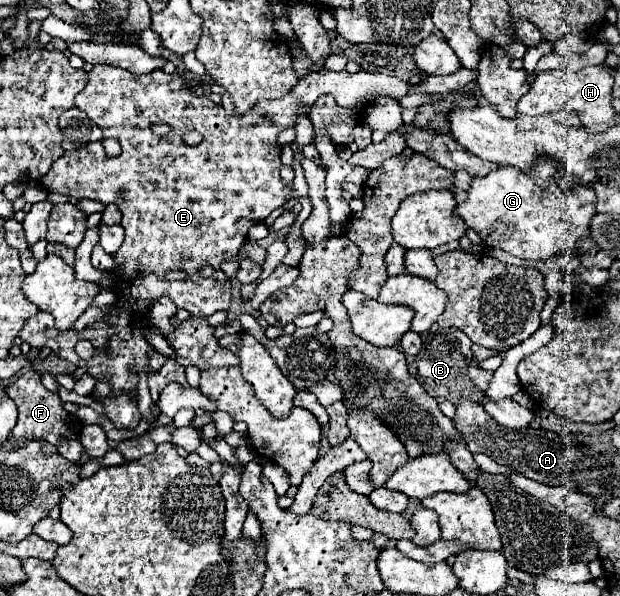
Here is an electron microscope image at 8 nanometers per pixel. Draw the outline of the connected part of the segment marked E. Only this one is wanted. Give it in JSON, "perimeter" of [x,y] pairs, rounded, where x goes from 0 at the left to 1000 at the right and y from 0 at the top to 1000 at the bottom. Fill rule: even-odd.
{"perimeter":[[[152,107],[142,128],[139,148],[123,161],[123,178],[165,215],[168,232],[187,232],[194,238],[197,258],[190,265],[174,265],[165,235],[123,255],[103,255],[68,299],[68,312],[87,326],[161,336],[165,342],[187,342],[194,349],[194,376],[203,386],[203,399],[190,423],[181,426],[184,453],[177,456],[177,483],[190,497],[177,513],[181,527],[168,527],[161,537],[142,544],[123,567],[100,557],[90,564],[87,537],[81,537],[81,530],[65,534],[65,523],[35,547],[32,567],[61,587],[84,587],[100,604],[110,604],[106,597],[123,597],[119,577],[126,567],[145,570],[155,594],[139,607],[142,628],[158,641],[177,641],[181,664],[210,658],[219,671],[223,621],[235,621],[239,641],[248,641],[248,634],[265,641],[300,641],[297,614],[284,604],[268,604],[255,624],[242,617],[245,581],[235,574],[232,557],[242,547],[239,520],[248,507],[271,497],[287,517],[300,517],[308,530],[323,534],[368,520],[371,470],[361,460],[323,466],[319,446],[323,440],[342,440],[352,453],[355,440],[387,423],[400,399],[400,386],[458,342],[471,315],[458,312],[452,302],[455,272],[445,228],[455,215],[477,208],[484,174],[487,185],[498,190],[516,161],[535,158],[545,181],[581,185],[590,161],[600,158],[635,161],[639,168],[658,158],[719,158],[765,134],[768,117],[742,114],[726,128],[690,128],[671,144],[635,128],[587,117],[574,124],[558,117],[516,117],[484,133],[458,164],[419,168],[403,188],[371,195],[335,161],[316,161],[290,124],[268,124],[261,117],[213,124],[197,114]],[[255,205],[274,211],[271,228],[258,232],[245,221]],[[306,218],[326,225],[323,242],[297,242],[294,225]],[[271,453],[294,453],[303,466],[265,470],[261,463]],[[352,493],[365,497],[365,517],[352,510]],[[210,614],[216,614],[216,621],[210,621]]]}

